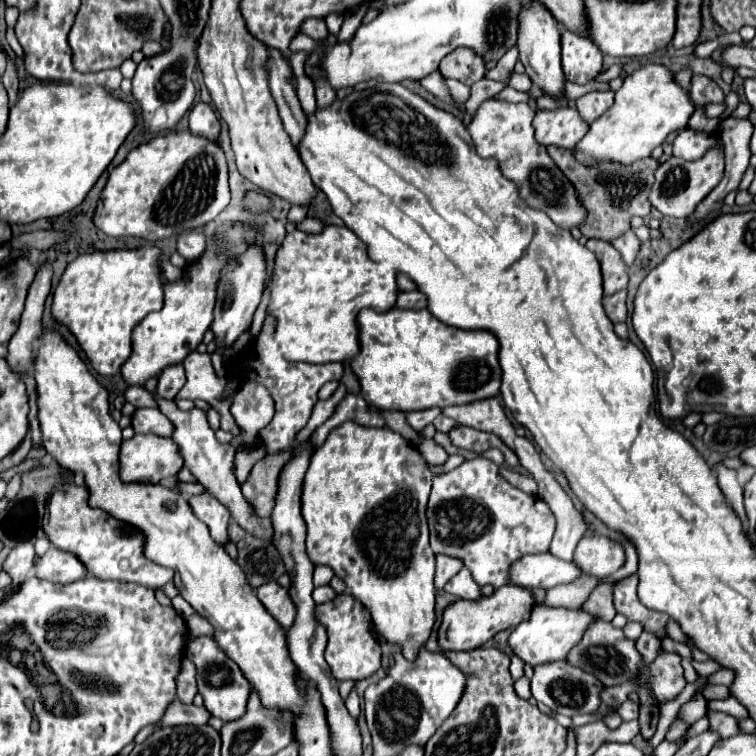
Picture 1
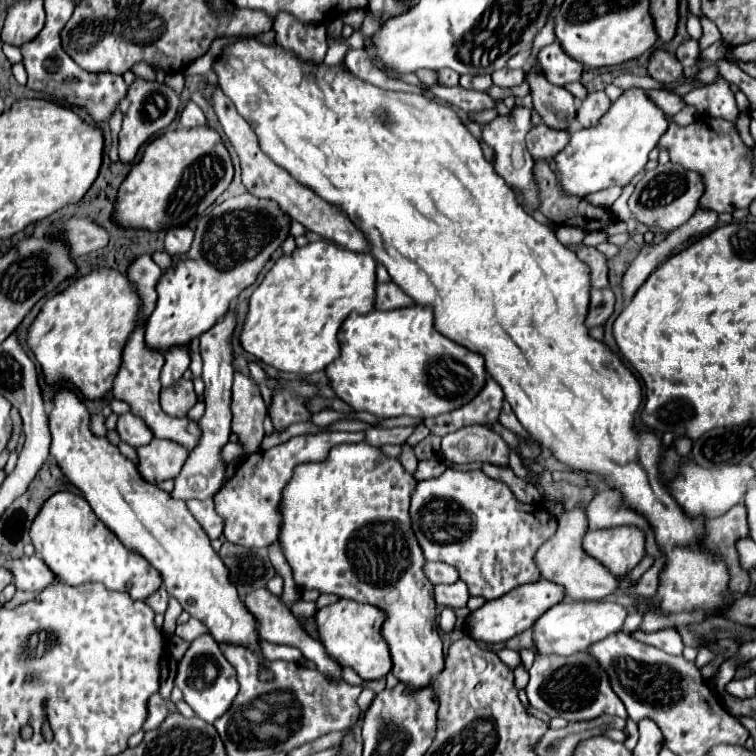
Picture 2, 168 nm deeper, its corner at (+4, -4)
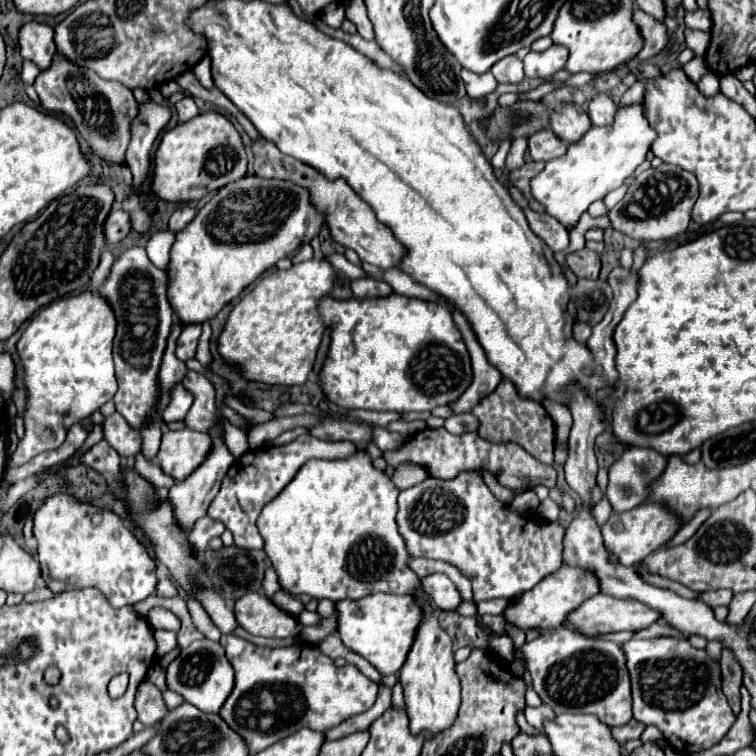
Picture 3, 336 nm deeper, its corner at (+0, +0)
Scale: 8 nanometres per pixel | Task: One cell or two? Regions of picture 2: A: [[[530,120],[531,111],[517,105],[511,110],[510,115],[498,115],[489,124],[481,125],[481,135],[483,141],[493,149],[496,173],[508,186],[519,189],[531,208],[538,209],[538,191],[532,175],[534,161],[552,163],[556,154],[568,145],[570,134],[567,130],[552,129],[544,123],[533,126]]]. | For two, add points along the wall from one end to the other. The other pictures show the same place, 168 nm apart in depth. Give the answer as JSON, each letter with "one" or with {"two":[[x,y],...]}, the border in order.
{"A":{"two":[[533,126],[524,136],[524,140],[525,148],[534,160]]}}

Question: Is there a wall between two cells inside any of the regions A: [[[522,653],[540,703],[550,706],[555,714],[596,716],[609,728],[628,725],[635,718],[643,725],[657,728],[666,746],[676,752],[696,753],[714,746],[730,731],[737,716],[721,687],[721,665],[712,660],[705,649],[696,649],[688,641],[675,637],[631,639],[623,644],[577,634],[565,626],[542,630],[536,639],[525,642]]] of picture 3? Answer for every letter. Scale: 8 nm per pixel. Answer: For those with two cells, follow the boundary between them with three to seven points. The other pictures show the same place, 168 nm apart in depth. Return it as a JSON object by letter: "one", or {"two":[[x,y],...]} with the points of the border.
{"A":{"two":[[621,645],[620,647],[626,659],[633,717]]}}

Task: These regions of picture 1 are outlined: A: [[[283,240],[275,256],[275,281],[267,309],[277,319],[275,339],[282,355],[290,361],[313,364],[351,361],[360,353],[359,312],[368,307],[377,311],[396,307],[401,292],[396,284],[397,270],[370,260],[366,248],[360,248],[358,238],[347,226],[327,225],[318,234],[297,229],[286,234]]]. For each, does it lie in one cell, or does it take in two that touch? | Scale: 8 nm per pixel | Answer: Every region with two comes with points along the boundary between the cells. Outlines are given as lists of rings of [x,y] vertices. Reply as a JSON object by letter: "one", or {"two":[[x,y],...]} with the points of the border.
{"A":"one"}

